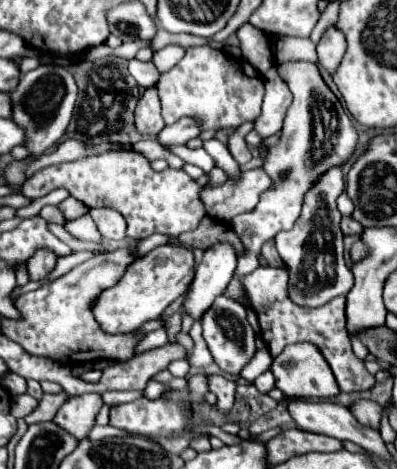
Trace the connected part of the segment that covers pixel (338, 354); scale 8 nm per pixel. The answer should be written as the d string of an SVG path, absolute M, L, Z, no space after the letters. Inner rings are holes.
M258 267L250 275L242 277L242 289L244 289L246 297L240 303L250 307L258 315L262 339L264 339L272 359L276 355L280 355L286 345L302 343L302 337L308 337L308 343L316 345L320 349L320 353L324 355L326 363L330 365L330 369L338 381L338 387L344 393L372 389L376 383L374 377L366 371L364 363L352 353L352 347L350 347L350 339L348 339L348 331L346 331L346 315L344 315L346 297L336 297L318 309L298 307L288 297L286 281L288 281L288 273L282 267Z

